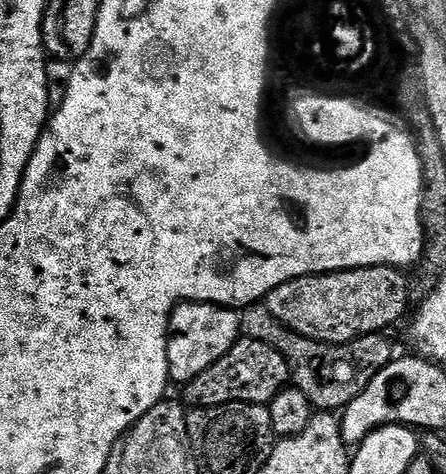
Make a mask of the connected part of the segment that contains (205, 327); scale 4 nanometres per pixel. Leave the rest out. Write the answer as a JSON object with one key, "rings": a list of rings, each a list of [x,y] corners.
{"rings":[[[179,303],[170,315],[168,369],[171,380],[185,385],[200,377],[208,365],[216,365],[216,361],[220,361],[220,357],[224,357],[240,338],[238,317],[239,312],[235,308],[223,307],[221,303]]]}

